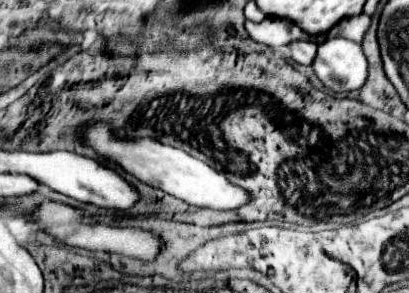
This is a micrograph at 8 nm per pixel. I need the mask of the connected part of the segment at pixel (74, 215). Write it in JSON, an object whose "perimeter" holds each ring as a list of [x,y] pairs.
{"perimeter":[[[46,201],[34,211],[34,221],[44,223],[46,231],[50,235],[54,235],[58,241],[74,245],[74,247],[128,255],[128,257],[136,257],[136,259],[142,259],[142,261],[152,261],[160,251],[162,243],[154,233],[146,233],[142,229],[130,229],[130,227],[126,227],[126,229],[124,227],[110,227],[110,225],[104,225],[104,223],[84,225],[84,223],[80,223],[80,219],[82,219],[82,211],[68,207],[68,205],[62,205],[62,203],[54,203],[54,201]]]}

